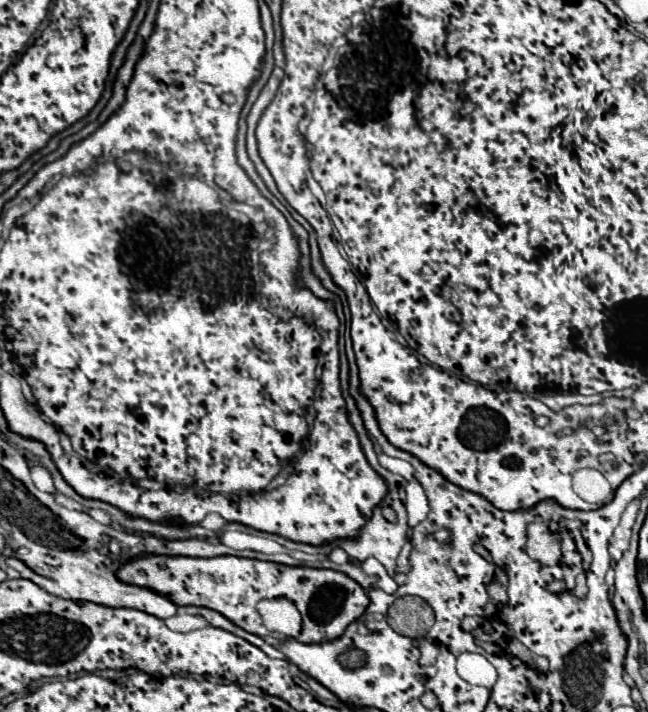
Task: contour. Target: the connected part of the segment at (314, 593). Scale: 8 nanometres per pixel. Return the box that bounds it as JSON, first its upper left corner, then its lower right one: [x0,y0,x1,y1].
[117,556,369,644]

